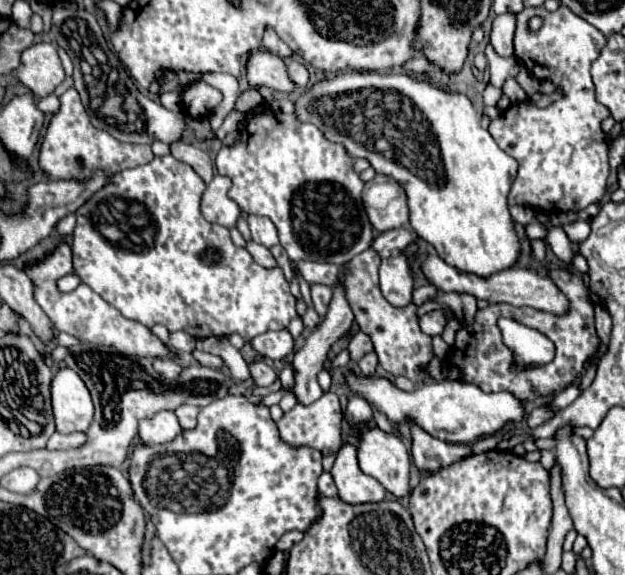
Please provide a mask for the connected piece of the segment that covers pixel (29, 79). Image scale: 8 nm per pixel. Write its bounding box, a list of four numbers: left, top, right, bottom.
[17,43,65,97]

